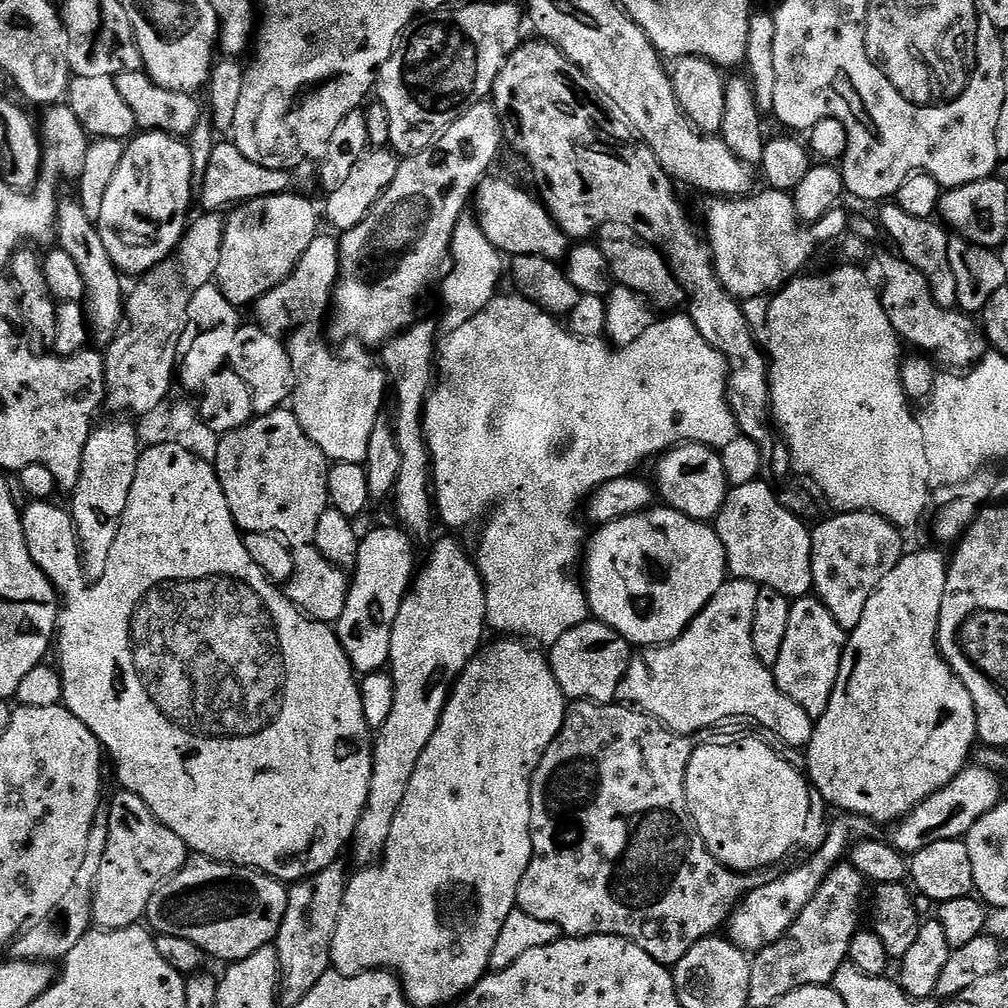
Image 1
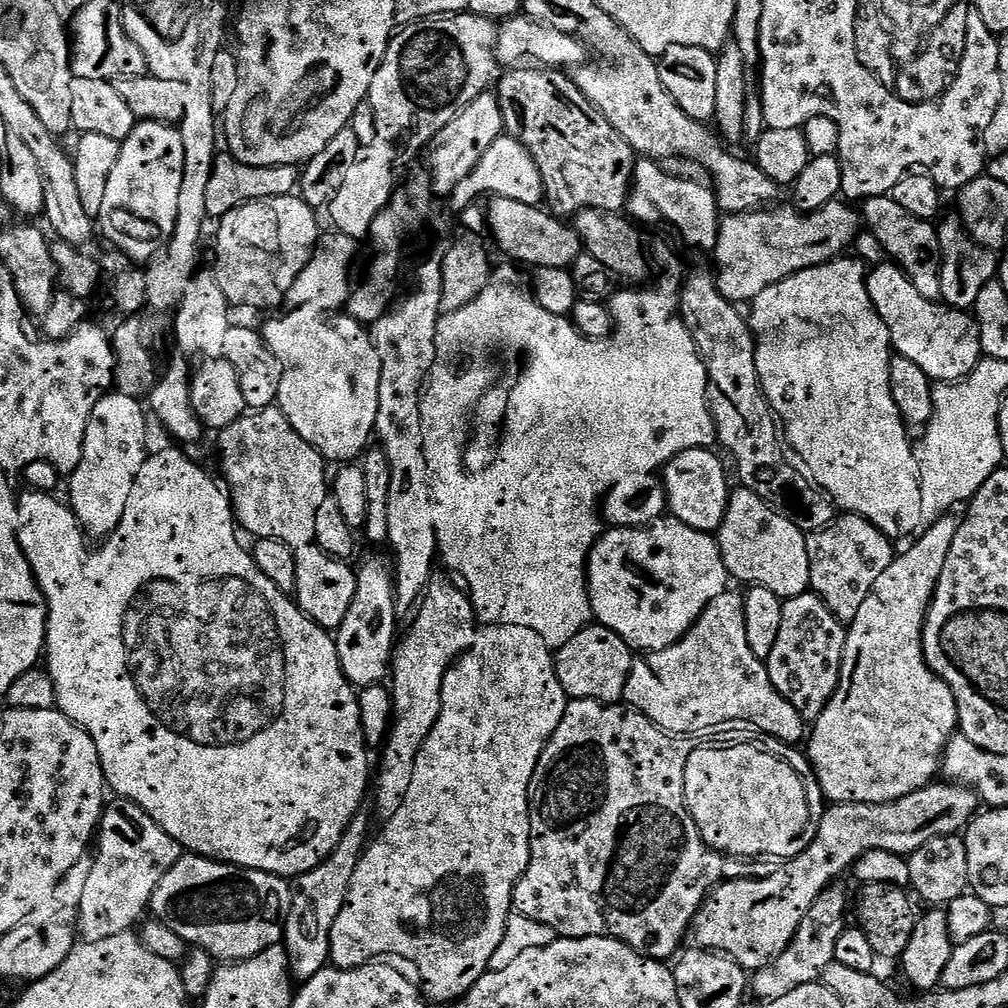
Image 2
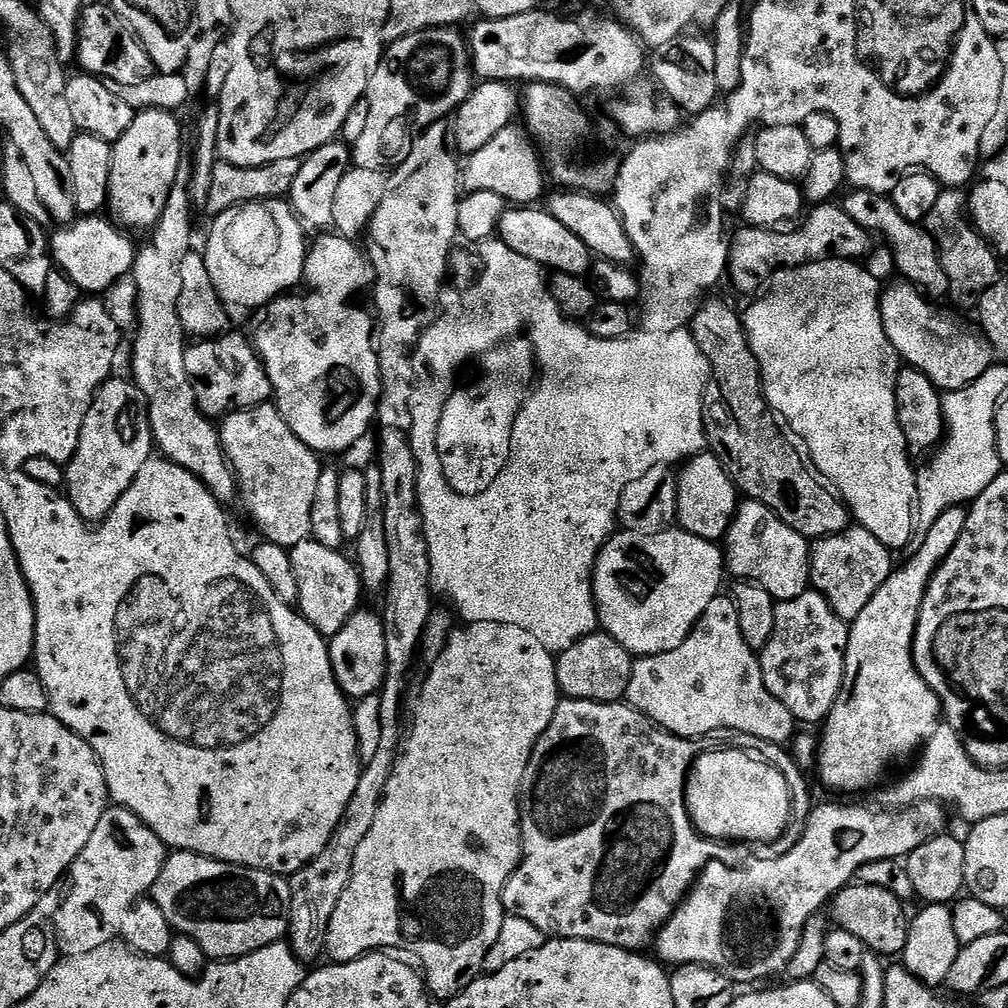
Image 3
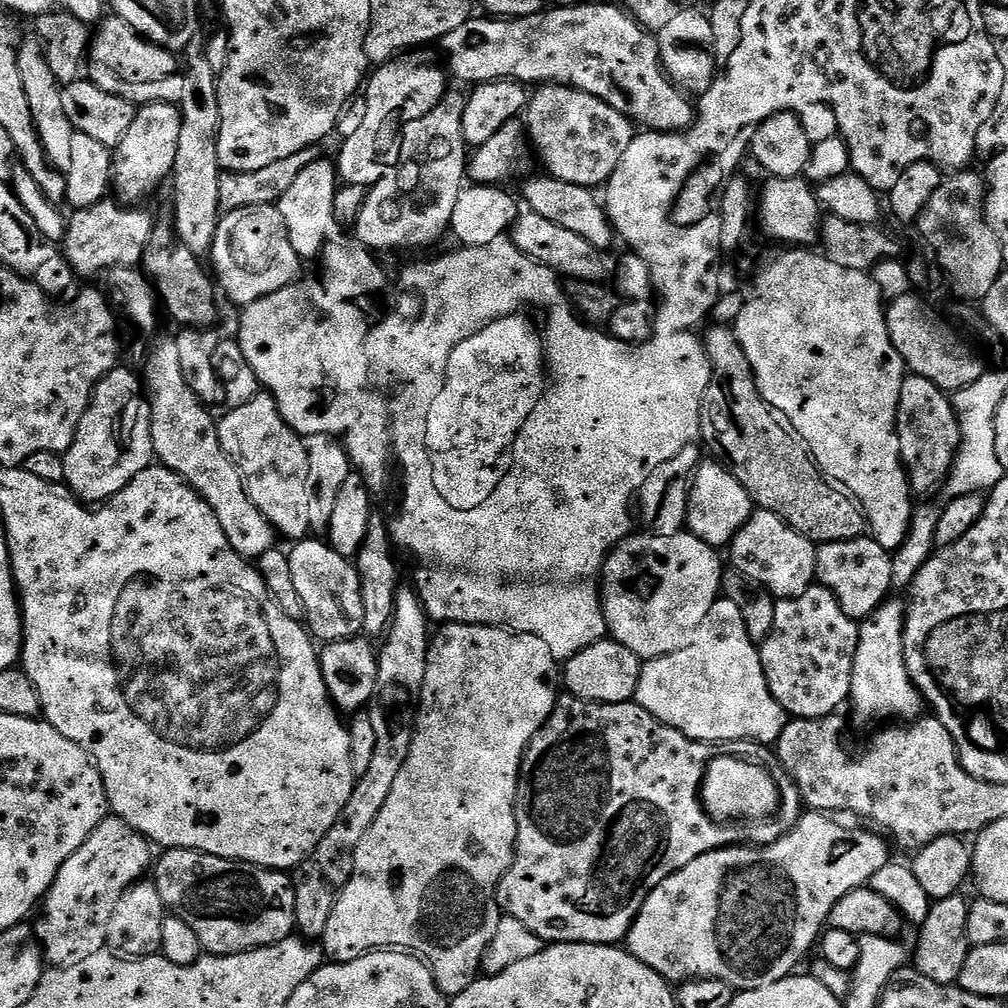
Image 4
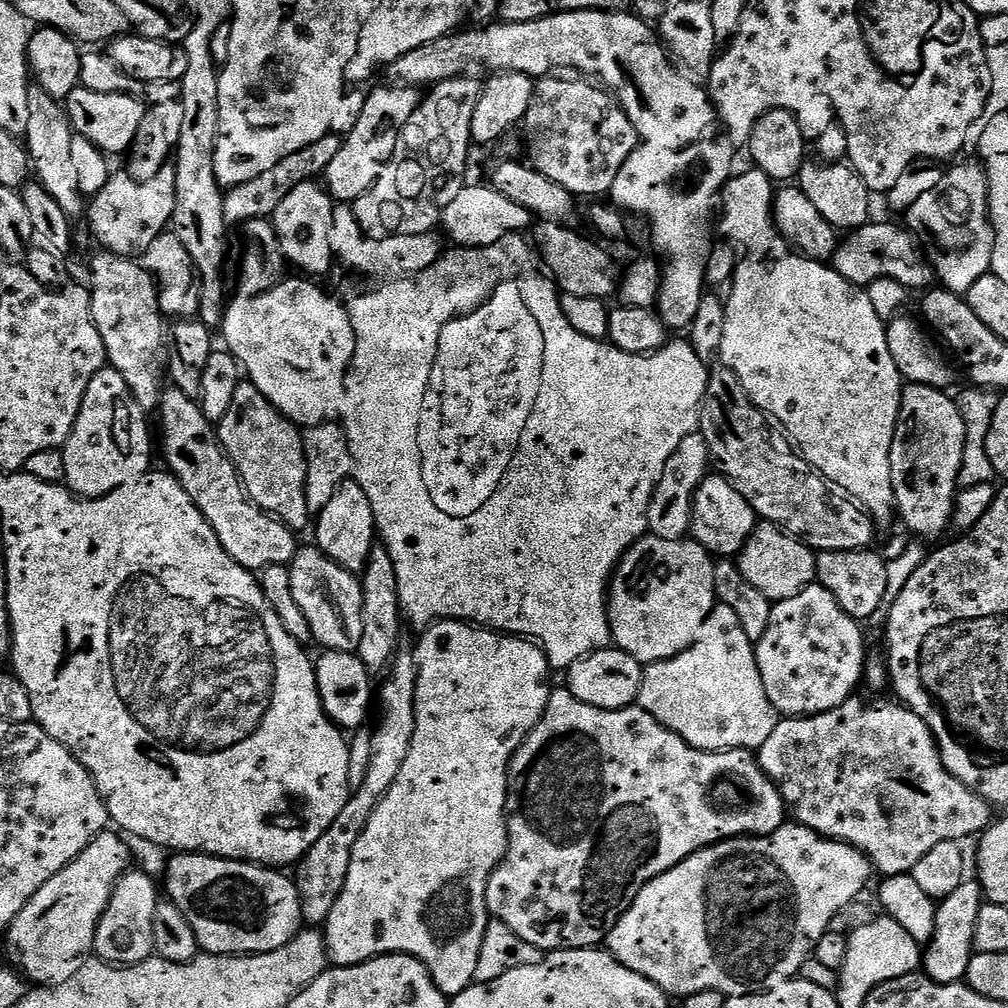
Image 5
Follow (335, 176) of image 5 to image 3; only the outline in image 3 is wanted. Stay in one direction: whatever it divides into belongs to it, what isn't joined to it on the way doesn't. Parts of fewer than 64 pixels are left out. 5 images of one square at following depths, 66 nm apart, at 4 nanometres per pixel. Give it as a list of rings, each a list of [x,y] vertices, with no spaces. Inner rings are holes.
[[[455,27],[427,28],[389,43],[384,59],[370,78],[370,86],[366,93],[366,99],[370,104],[370,118],[368,118],[364,133],[356,140],[352,148],[355,167],[372,171],[399,168],[410,154],[412,142],[417,135],[432,124],[447,121],[466,103],[473,89],[474,69],[470,63],[470,44],[465,33],[463,36]]]

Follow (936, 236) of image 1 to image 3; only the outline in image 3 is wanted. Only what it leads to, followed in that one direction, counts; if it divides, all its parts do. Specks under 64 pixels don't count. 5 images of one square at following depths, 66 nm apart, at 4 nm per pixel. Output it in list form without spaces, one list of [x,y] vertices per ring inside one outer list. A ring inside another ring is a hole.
[[[852,191],[845,200],[842,200],[846,214],[850,214],[850,218],[854,218],[854,222],[858,222],[858,226],[862,226],[867,232],[884,239],[881,241],[894,254],[897,273],[907,283],[929,297],[935,298],[939,292],[943,293],[947,289],[948,280],[944,277],[938,246],[928,229],[902,218],[902,214],[898,214],[894,202],[887,195],[878,192]]]

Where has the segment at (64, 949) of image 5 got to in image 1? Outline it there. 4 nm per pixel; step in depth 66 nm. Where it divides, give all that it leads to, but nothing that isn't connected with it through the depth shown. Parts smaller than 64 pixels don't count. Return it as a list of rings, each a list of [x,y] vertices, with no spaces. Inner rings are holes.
[[[117,791],[108,810],[108,837],[102,866],[92,887],[92,924],[97,929],[128,928],[145,919],[150,898],[172,876],[177,876],[190,855],[186,842],[174,834],[138,798]]]

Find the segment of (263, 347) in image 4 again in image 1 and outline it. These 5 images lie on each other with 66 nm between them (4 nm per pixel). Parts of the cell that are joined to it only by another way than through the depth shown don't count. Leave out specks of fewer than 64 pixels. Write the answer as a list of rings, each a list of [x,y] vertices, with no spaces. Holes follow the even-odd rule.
[[[301,326],[287,337],[286,347],[292,360],[294,387],[290,397],[290,411],[298,418],[302,430],[322,450],[329,461],[337,464],[363,464],[366,458],[366,446],[370,442],[370,430],[374,430],[376,421],[381,419],[380,407],[386,400],[386,373],[371,356],[369,349],[359,339],[348,338],[335,352],[328,344],[320,341],[320,332],[312,326]]]

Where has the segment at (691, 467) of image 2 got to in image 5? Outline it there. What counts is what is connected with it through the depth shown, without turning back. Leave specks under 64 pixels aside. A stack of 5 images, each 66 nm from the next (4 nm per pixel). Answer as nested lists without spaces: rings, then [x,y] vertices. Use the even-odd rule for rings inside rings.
[[[709,474],[696,488],[696,496],[692,499],[690,536],[713,557],[732,558],[739,554],[757,523],[758,517],[750,502],[746,502],[746,498],[742,498],[742,494],[738,494],[736,487],[723,475]]]

